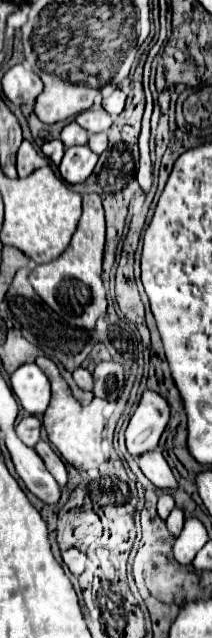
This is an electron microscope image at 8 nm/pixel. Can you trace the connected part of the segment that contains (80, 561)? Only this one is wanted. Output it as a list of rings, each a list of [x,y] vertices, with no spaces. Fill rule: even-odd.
[[[66,549],[66,551],[62,551],[62,561],[66,563],[66,567],[70,569],[72,575],[78,577],[84,573],[84,561],[86,561],[86,555],[80,553],[78,549]]]

